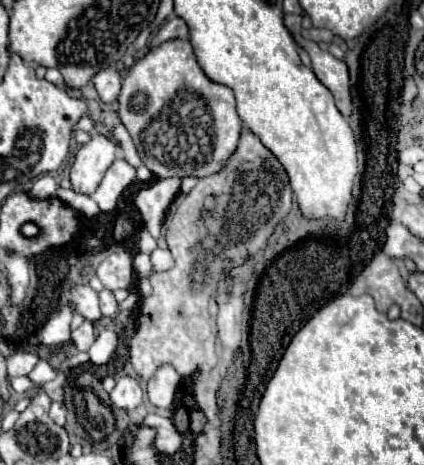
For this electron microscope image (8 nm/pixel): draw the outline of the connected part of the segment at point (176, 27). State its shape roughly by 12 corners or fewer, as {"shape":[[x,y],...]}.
{"shape":[[170,17],[150,41],[158,47],[170,39],[188,39],[188,27]]}

